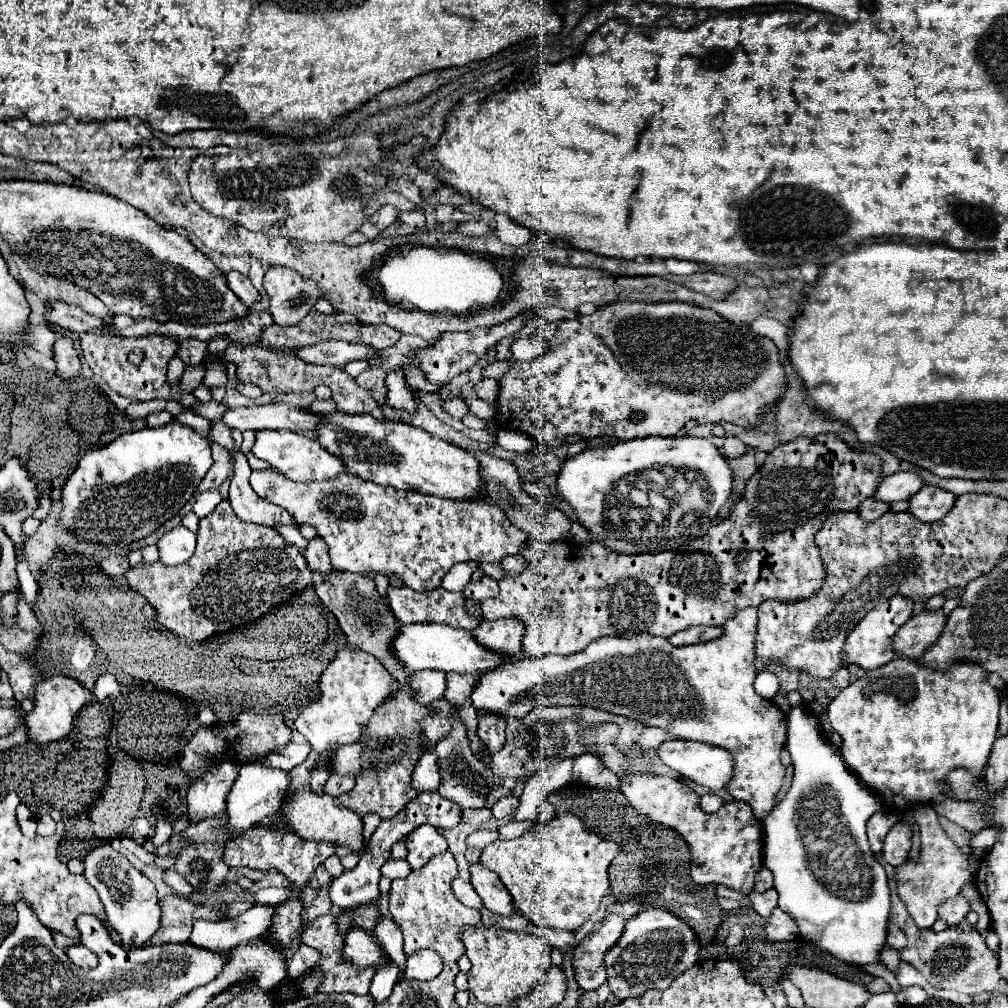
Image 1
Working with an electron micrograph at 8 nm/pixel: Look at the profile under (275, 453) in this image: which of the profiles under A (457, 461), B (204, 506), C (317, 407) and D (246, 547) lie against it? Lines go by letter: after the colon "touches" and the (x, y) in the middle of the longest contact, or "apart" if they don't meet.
A: touches (331, 452)
B: apart
C: apart
D: apart

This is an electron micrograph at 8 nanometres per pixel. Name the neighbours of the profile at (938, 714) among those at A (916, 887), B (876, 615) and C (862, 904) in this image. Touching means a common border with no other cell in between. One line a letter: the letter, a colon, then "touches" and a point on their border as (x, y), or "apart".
A: touches (922, 802)
B: touches (880, 666)
C: touches (860, 779)

